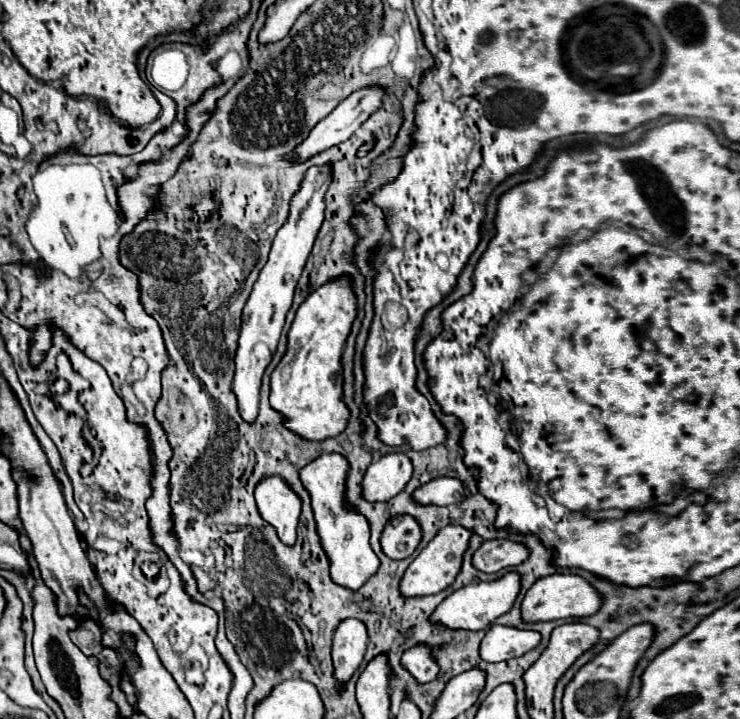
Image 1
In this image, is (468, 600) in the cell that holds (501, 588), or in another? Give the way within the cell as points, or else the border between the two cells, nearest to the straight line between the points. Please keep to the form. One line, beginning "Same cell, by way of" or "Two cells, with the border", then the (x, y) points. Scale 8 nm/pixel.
Same cell, by way of (484, 594)

